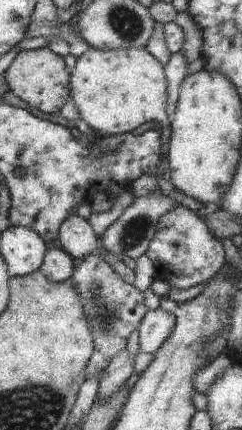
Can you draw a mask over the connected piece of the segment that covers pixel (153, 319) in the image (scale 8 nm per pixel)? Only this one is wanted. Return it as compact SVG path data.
M161 307L157 310L149 310L139 331L141 351L158 353L172 337L176 323L178 323L176 315L162 311Z

